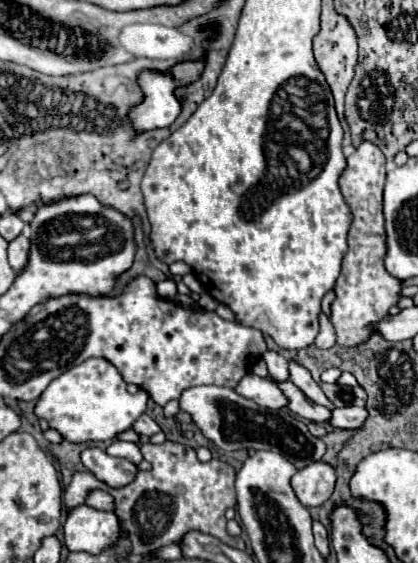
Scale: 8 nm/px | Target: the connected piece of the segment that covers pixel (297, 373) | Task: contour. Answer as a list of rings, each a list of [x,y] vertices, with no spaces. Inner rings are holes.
[[[289,363],[289,373],[291,373],[291,383],[295,383],[313,403],[317,403],[317,405],[327,405],[327,409],[335,409],[335,405],[331,405],[331,401],[327,401],[327,397],[325,397],[325,393],[321,391],[321,387],[319,387],[319,383],[315,383],[313,379],[311,379],[311,373],[305,369],[305,367],[301,367],[301,365],[297,365],[297,363]]]

